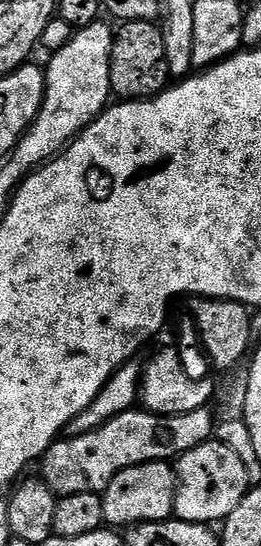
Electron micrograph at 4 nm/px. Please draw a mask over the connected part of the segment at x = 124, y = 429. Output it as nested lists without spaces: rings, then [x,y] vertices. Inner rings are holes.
[[[131,410],[109,422],[102,428],[97,428],[91,432],[85,432],[83,436],[73,435],[70,440],[67,438],[59,439],[51,448],[43,454],[40,467],[40,478],[46,483],[47,487],[54,492],[54,495],[61,498],[72,494],[84,494],[85,492],[103,493],[106,491],[108,482],[120,474],[120,470],[128,470],[132,466],[141,464],[151,464],[152,462],[177,461],[188,450],[196,446],[207,443],[215,435],[216,421],[209,416],[209,411],[189,412],[183,416],[153,416],[145,410]]]

